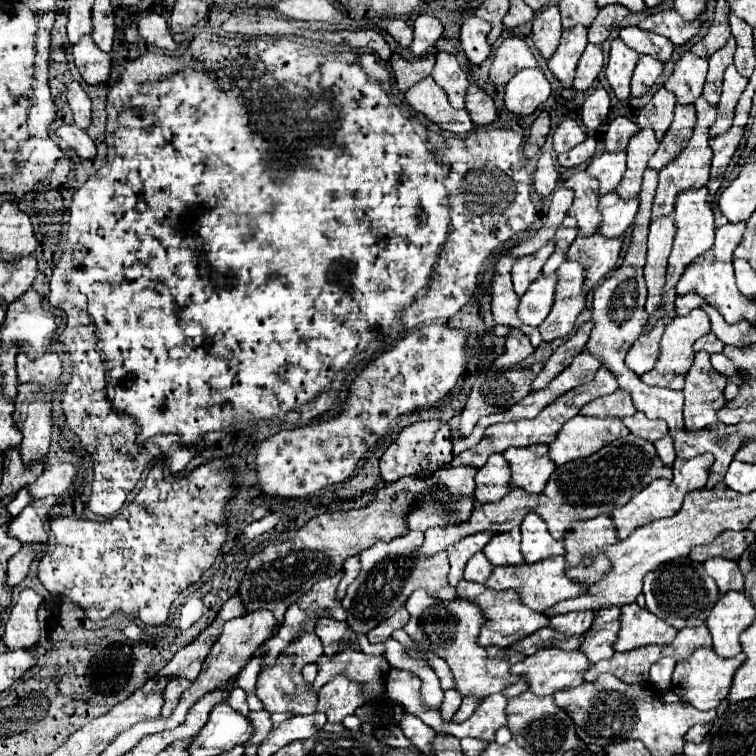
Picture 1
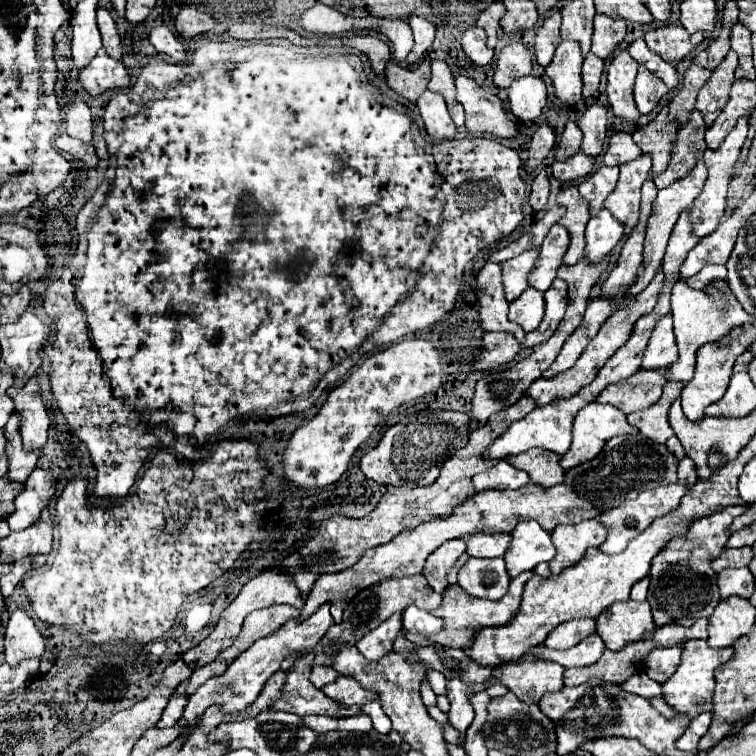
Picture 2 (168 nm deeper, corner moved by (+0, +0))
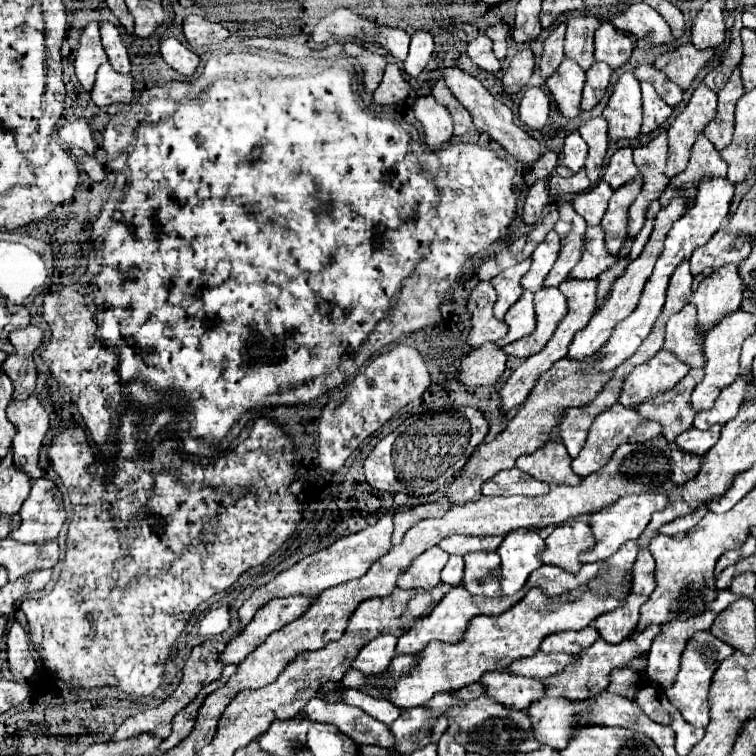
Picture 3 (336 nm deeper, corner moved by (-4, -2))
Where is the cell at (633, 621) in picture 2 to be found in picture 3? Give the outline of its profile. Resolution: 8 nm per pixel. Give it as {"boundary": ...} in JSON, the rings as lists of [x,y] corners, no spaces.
{"boundary":[[[630,594],[620,608],[614,608],[612,612],[606,612],[604,616],[598,616],[592,620],[592,626],[598,630],[600,638],[604,638],[610,644],[620,644],[624,638],[628,638],[640,618],[640,606],[646,602],[646,596]]]}

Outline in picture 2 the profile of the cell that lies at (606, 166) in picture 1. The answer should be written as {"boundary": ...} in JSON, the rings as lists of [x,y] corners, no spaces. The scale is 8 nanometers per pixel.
{"boundary":[[[600,166],[594,174],[590,174],[586,180],[580,182],[578,190],[584,194],[584,198],[590,200],[590,214],[596,216],[608,198],[608,194],[614,190],[618,180],[618,168],[614,166]]]}

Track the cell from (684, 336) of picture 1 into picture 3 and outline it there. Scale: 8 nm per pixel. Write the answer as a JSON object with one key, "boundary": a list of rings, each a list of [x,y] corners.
{"boundary":[[[724,264],[706,276],[698,290],[692,294],[690,302],[698,308],[698,330],[706,336],[714,324],[724,316],[740,308],[744,296],[744,282],[740,282],[738,266]]]}

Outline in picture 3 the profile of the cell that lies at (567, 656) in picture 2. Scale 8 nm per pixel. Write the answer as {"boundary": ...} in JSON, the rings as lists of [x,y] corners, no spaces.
{"boundary":[[[536,652],[532,658],[520,658],[514,660],[508,668],[508,672],[516,674],[516,676],[528,676],[528,678],[546,678],[552,674],[562,672],[572,660],[576,660],[576,656],[570,654],[546,654],[546,652]]]}

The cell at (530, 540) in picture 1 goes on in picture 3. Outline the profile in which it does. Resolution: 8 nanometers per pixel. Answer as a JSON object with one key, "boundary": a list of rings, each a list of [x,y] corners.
{"boundary":[[[512,530],[500,548],[496,550],[502,558],[500,564],[500,588],[504,596],[512,596],[522,590],[528,576],[542,564],[538,552],[544,550],[544,540],[538,532]]]}

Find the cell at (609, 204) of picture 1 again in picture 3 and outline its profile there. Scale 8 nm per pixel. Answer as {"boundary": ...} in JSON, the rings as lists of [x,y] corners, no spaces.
{"boundary":[[[588,226],[584,234],[584,248],[582,248],[582,258],[572,268],[568,278],[576,280],[596,280],[602,272],[610,270],[616,264],[616,256],[608,254],[604,248],[604,232],[602,226]]]}

